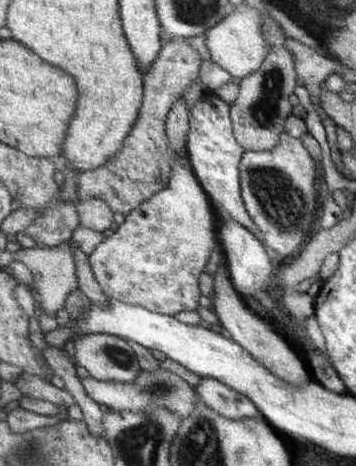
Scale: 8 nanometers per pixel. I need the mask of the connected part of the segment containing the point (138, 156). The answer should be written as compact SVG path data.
M173 37L163 44L157 59L144 73L144 100L137 123L130 129L121 151L110 157L106 166L82 173L82 192L78 203L82 199L98 197L110 203L113 213L126 216L138 205L169 187L169 179L173 175L173 156L169 153L167 143L168 113L174 101L182 97L190 85L199 79L202 61L200 53L188 42L188 38Z

